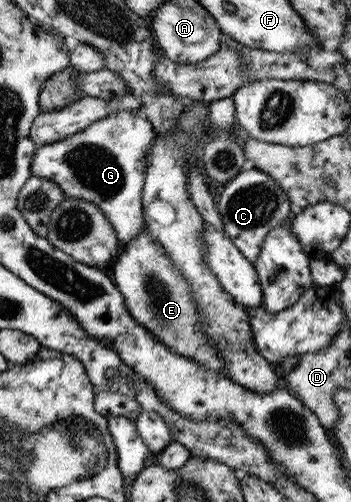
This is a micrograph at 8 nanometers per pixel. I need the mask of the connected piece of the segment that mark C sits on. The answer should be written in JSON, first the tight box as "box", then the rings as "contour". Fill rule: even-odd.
{"box":[216,168,290,263],"contour":[[[256,168],[239,171],[223,184],[222,188],[216,209],[223,225],[224,235],[235,245],[243,258],[253,263],[267,232],[282,225],[283,220],[289,216],[290,202],[279,185]]]}

